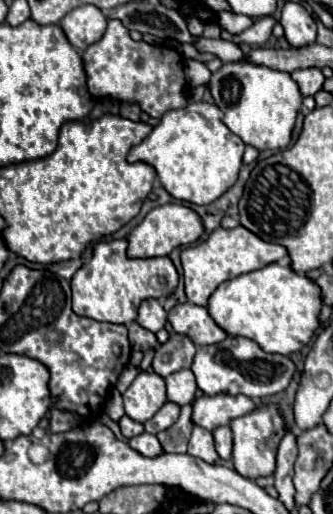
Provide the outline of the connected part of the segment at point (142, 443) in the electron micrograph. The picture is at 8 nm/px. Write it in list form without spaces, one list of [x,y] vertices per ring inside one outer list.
[[[141,433],[137,437],[131,437],[127,443],[129,443],[129,447],[133,447],[135,451],[139,451],[145,457],[155,457],[155,455],[163,453],[157,437],[151,433]]]

